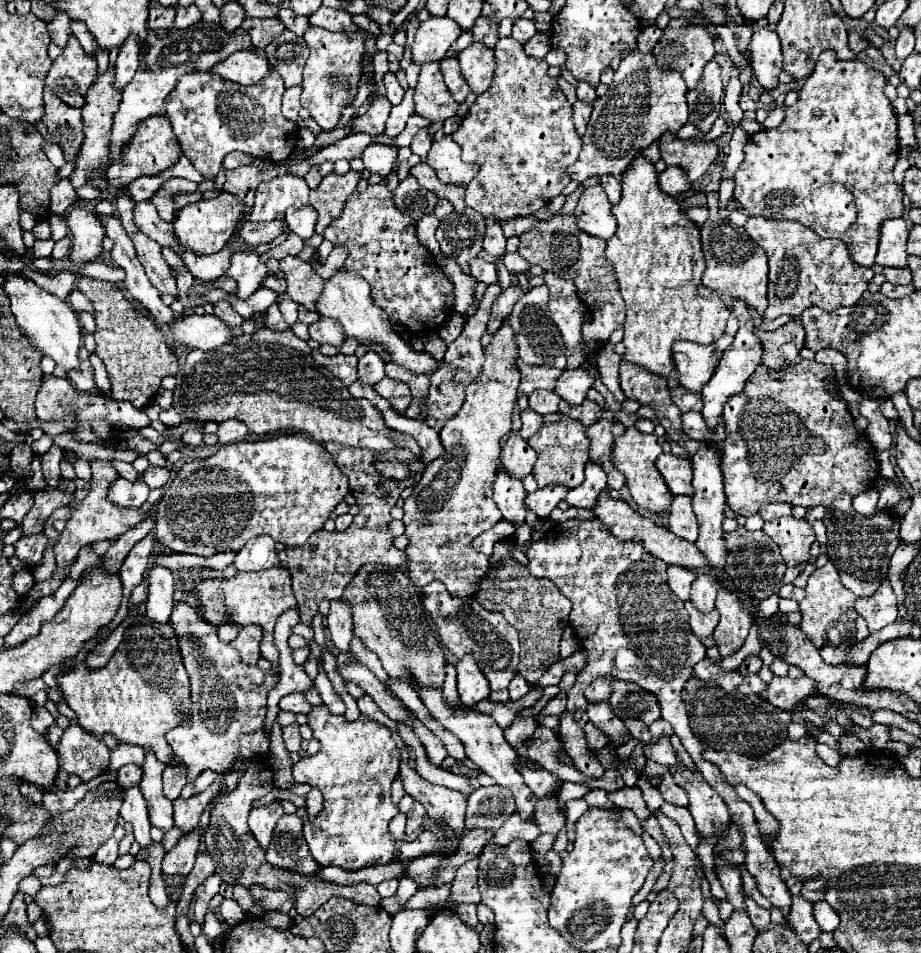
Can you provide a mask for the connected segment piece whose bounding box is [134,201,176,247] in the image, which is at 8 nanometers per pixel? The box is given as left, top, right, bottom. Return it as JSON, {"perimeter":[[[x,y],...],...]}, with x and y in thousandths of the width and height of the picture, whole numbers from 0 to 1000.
{"perimeter":[[[152,211],[145,215],[145,234],[176,259],[191,259],[191,253],[187,253],[187,236],[172,228],[172,221],[163,211]]]}

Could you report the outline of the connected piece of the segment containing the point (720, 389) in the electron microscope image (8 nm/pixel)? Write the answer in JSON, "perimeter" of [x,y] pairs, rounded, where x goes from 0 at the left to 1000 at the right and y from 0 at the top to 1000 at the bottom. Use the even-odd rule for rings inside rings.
{"perimeter":[[[797,314],[793,326],[799,331],[803,345],[801,345],[801,349],[799,349],[799,354],[797,354],[797,360],[795,360],[795,362],[788,366],[788,370],[784,373],[777,391],[773,393],[773,398],[767,402],[767,408],[762,410],[762,421],[764,421],[762,435],[764,435],[767,444],[769,444],[769,446],[775,446],[775,448],[780,446],[780,440],[782,440],[782,435],[784,435],[784,427],[786,427],[788,417],[795,414],[795,412],[801,412],[803,408],[808,408],[808,402],[812,400],[812,396],[814,396],[814,393],[819,391],[819,387],[827,381],[827,362],[825,362],[825,356],[819,352],[819,341],[817,341],[812,322],[808,320],[808,316]]]}

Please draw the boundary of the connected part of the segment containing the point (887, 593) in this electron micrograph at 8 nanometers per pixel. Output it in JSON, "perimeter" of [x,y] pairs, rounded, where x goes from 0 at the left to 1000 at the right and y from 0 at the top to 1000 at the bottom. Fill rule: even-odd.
{"perimeter":[[[960,610],[960,614],[947,626],[932,629],[927,639],[932,641],[932,645],[936,645],[940,650],[945,664],[955,662],[958,658],[973,652],[973,647],[975,647],[973,624],[969,622],[969,616],[964,610]]]}

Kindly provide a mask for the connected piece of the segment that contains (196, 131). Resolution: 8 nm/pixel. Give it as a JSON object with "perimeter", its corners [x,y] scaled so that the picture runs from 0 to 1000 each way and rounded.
{"perimeter":[[[206,75],[195,81],[193,89],[182,100],[180,123],[189,133],[198,161],[221,188],[232,188],[250,158],[263,158],[298,171],[311,169],[321,158],[321,131],[304,119],[308,93],[306,81],[300,75],[293,75],[287,85],[274,91],[256,89],[230,75]]]}

